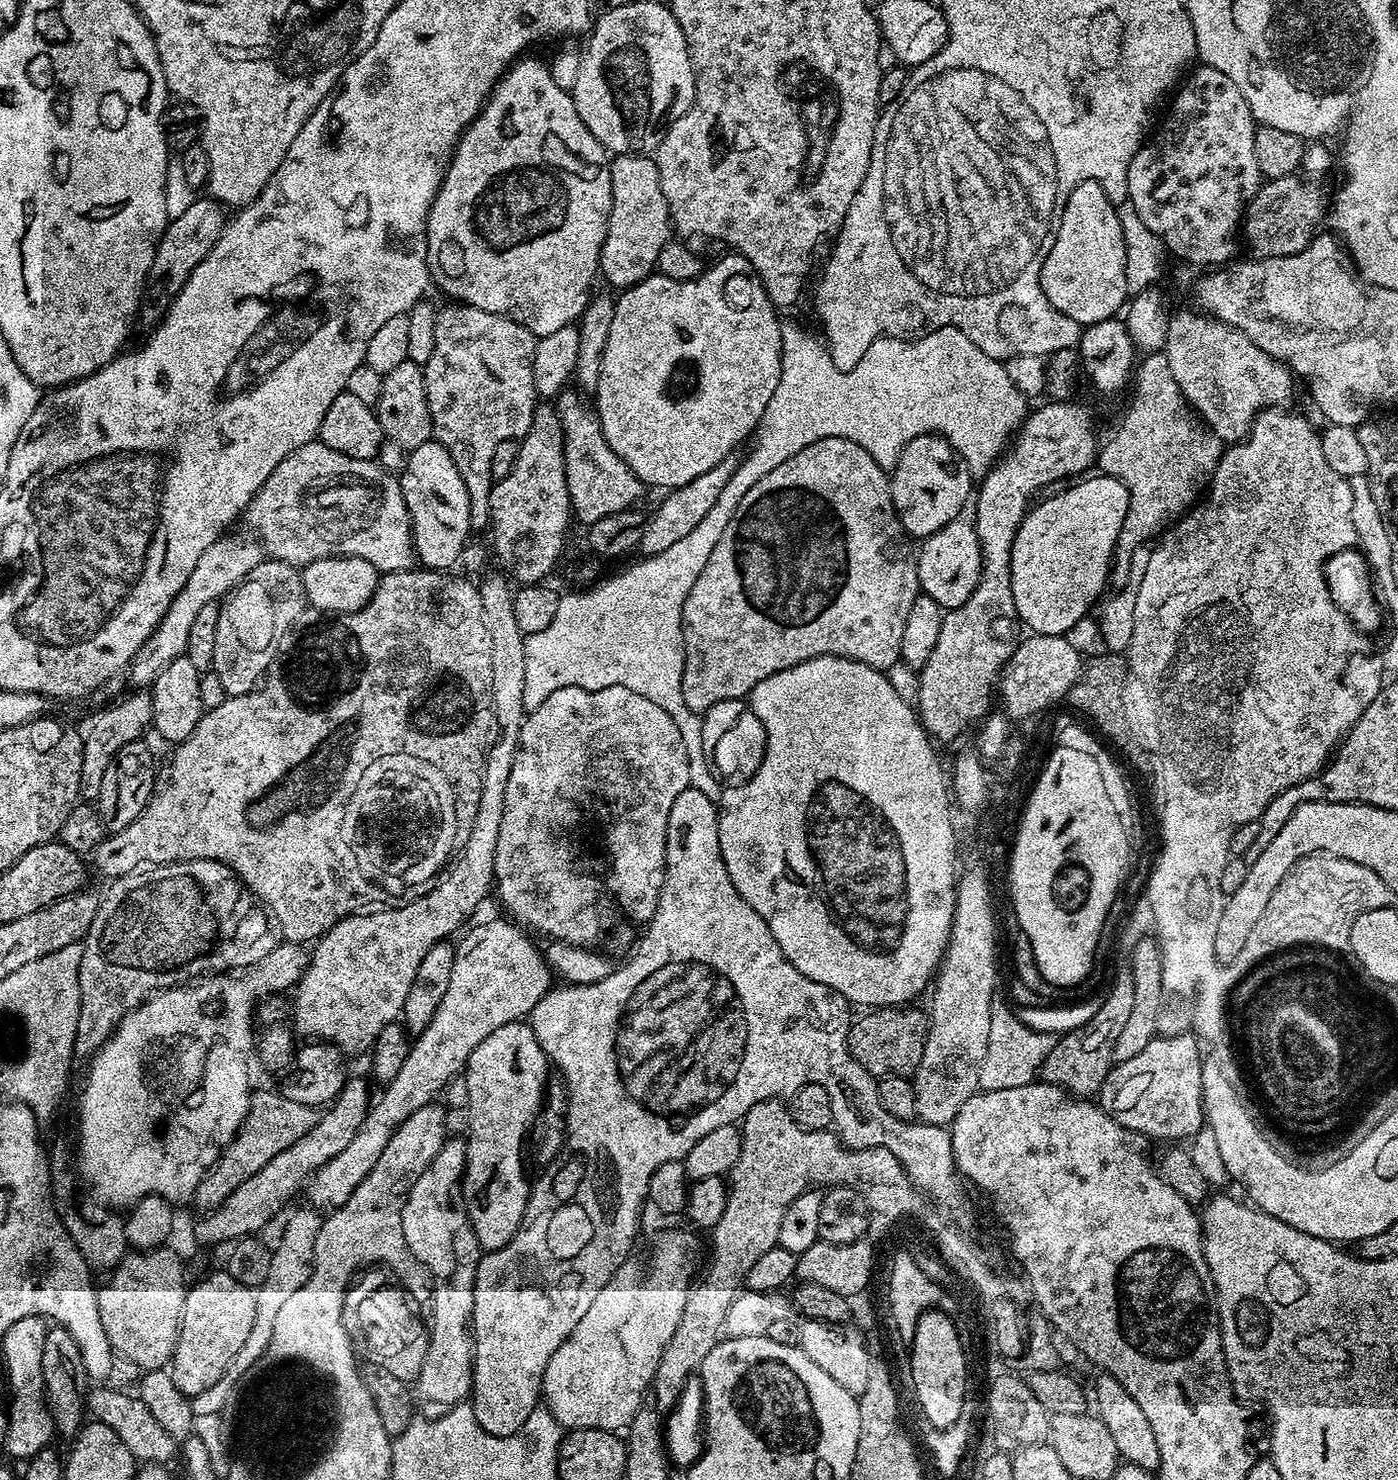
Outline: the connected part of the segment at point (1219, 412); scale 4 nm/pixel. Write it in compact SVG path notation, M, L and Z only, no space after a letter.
M1199 311L1180 312L1168 322L1168 334L1162 349L1168 358L1170 374L1192 405L1197 416L1225 442L1239 442L1247 437L1259 412L1280 410L1292 396L1293 373L1266 354L1246 334L1227 328Z

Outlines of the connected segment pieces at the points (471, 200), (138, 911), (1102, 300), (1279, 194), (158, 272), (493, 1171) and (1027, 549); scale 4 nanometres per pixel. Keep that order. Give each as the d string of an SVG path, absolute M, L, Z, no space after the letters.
M521 58L496 81L491 96L484 103L483 110L468 125L467 130L456 143L452 161L444 171L438 194L430 206L428 215L428 275L453 301L469 304L478 310L498 314L526 326L535 336L549 336L554 330L575 325L588 305L593 291L592 279L597 279L600 271L600 247L604 245L608 219L612 209L612 183L610 182L610 153L607 148L590 134L586 122L578 114L572 101L572 93L558 86L552 77L552 69L540 60Z
M182 860L178 864L165 864L153 867L151 870L131 872L129 876L113 879L111 884L112 889L109 890L108 897L105 895L101 899L100 910L82 944L84 954L78 980L80 1013L78 1014L78 1030L76 1031L76 1041L74 1042L74 1053L77 1057L92 1057L112 1037L112 1031L120 1025L124 1015L134 1011L149 996L155 996L157 992L165 988L187 985L189 982L203 977L205 973L228 974L233 970L247 970L253 966L259 966L276 949L278 936L274 931L273 925L270 923L269 917L266 915L265 909L261 907L248 887L241 882L234 869L226 867L226 865L217 860Z
M1078 182L1058 213L1054 235L1038 268L1040 289L1050 306L1074 318L1074 322L1082 326L1113 319L1117 315L1116 311L1119 308L1121 311L1126 304L1123 283L1116 281L1115 284L1104 273L1104 240L1114 236L1120 226L1116 209L1117 205L1098 182Z
M1293 174L1273 180L1265 179L1260 189L1257 187L1247 201L1242 217L1242 240L1248 243L1248 248L1255 259L1286 258L1290 254L1298 254L1306 250L1306 246L1317 235L1320 223L1325 223L1326 213L1330 208L1330 196L1324 193L1324 184L1310 181L1300 174Z
M211 198L203 199L193 199L192 205L187 210L182 210L178 218L168 221L167 228L160 235L160 241L156 244L154 262L150 262L150 270L144 280L146 291L138 305L139 323L155 326L163 320L174 298L182 290L182 286L186 286L186 278L194 274L196 267L206 258L206 254L210 254L210 250L224 233L225 205Z
M517 1022L498 1026L494 1034L482 1038L482 1042L474 1046L462 1073L464 1088L468 1091L468 1136L464 1146L462 1187L472 1229L484 1252L496 1252L506 1247L523 1225L530 1191L530 1180L524 1177L524 1139L540 1108L542 1112L546 1100L544 1083L548 1080L548 1068L550 1072L550 1061L542 1046L538 1046L531 1023Z
M1095 475L1084 478L1089 480L1081 479L1076 482L1081 484L1042 501L1040 505L1037 503L1025 515L1016 532L1012 543L1014 606L1019 623L1023 627L1025 624L1029 633L1037 636L1063 636L1071 633L1071 628L1092 607L1091 612L1097 607L1098 601L1105 595L1104 587L1109 587L1118 534L1122 530L1122 522L1126 522L1128 487L1122 480L1115 480L1113 476Z

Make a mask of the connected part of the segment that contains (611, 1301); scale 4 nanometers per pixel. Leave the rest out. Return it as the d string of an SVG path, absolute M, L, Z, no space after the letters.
M692 1232L662 1235L652 1250L649 1267L625 1260L570 1338L555 1351L546 1366L542 1394L561 1427L618 1432L627 1429L641 1411L658 1362L686 1310L690 1283L684 1268L695 1262L700 1248L697 1233Z

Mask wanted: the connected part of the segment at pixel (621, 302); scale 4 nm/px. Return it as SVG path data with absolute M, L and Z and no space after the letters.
M728 254L713 268L691 280L674 281L659 274L640 280L633 288L625 288L615 297L614 322L610 326L610 338L606 338L606 354L602 358L602 374L598 378L598 390L594 393L594 409L599 416L602 434L615 454L630 466L630 470L645 485L653 484L656 488L673 490L694 481L700 474L706 474L711 467L722 462L727 455L735 453L744 439L755 433L762 414L770 403L770 397L778 386L782 370L782 334L780 333L781 317L778 318L776 305L770 302L760 280L752 271L750 262L745 256Z

